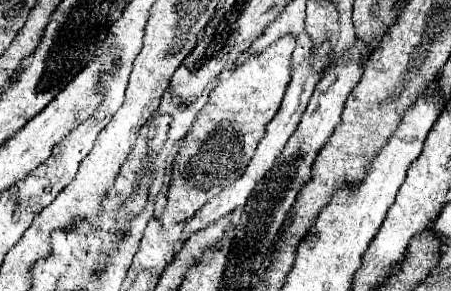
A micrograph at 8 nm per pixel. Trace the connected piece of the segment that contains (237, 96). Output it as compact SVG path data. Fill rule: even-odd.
M284 35L262 53L250 55L212 87L206 107L196 115L196 121L172 161L166 205L190 205L192 213L196 213L204 203L240 179L244 163L250 163L266 133L266 125L280 109L284 91L290 83L290 61L296 45L294 35Z

